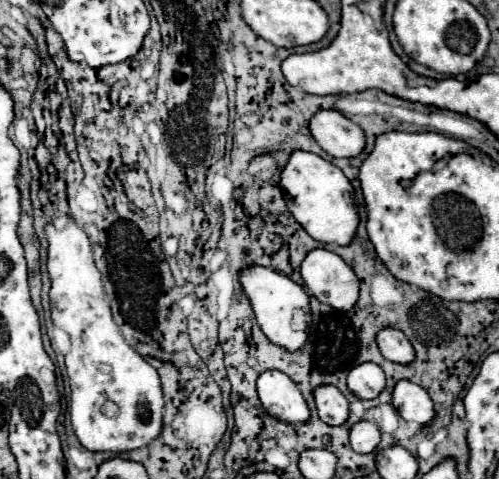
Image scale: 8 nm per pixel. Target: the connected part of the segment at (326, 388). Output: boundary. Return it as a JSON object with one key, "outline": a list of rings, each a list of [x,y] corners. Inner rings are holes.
{"outline":[[[319,385],[319,389],[313,389],[313,397],[317,413],[327,425],[341,425],[347,419],[349,403],[345,395],[333,385]]]}

